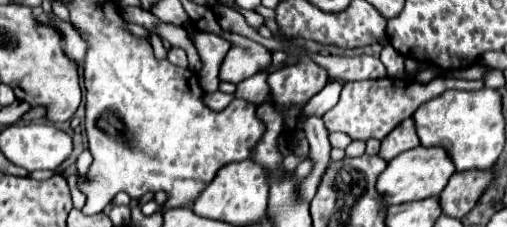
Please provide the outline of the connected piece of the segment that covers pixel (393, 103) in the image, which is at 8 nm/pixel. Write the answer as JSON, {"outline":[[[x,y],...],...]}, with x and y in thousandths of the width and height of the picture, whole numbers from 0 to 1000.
{"outline":[[[860,339],[848,366],[832,374],[821,357],[793,357],[793,348],[742,348],[742,357],[698,357],[679,366],[671,445],[659,480],[651,480],[639,507],[639,551],[647,586],[671,577],[682,586],[694,621],[726,621],[746,612],[753,621],[781,551],[789,551],[797,524],[805,524],[832,454],[872,419],[884,392],[951,392],[955,357],[919,357],[899,339]]]}

